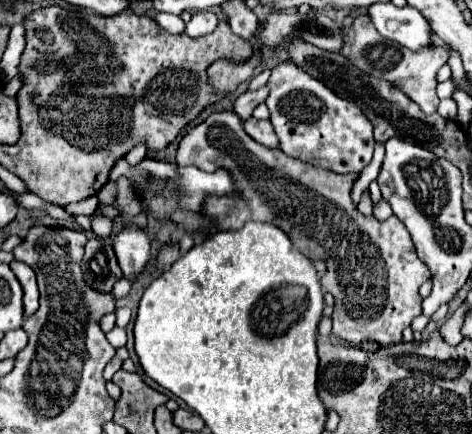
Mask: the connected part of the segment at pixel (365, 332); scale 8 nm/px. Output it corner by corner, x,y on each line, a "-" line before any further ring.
233,110
213,112
201,124
187,130
187,134
179,142
177,150
179,164
193,164
203,168
205,172
213,172
215,168
227,168
237,186
239,198
217,198
209,196
205,214
217,222
219,230
241,228
249,220
271,222
287,232
291,242
295,242
307,258
317,258
327,264
327,274
321,278
321,286
325,292
335,296
335,312
333,312
333,336
339,338
347,346
359,346
365,342
375,342
379,348
387,348
391,344
403,342
403,330
411,326
413,318
417,318
421,310
419,286
429,280
427,266
417,258
415,246
409,238
407,228
395,216
385,222
377,222
373,216
365,218
351,202
351,186
357,180
357,174
335,174
323,168
315,168
297,158
287,156
281,148
267,148
255,142
243,130
241,118

